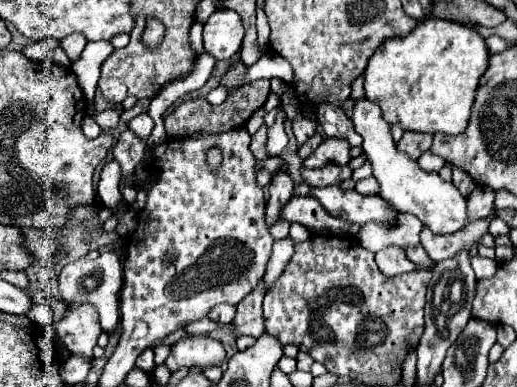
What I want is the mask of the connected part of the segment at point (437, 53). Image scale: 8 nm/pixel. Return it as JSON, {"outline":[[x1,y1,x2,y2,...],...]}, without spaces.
{"outline":[[425,18,411,34,385,40,363,72,365,98,379,102,383,120,413,132,459,134,469,112,479,78,487,68,485,38,473,28,451,20]]}

